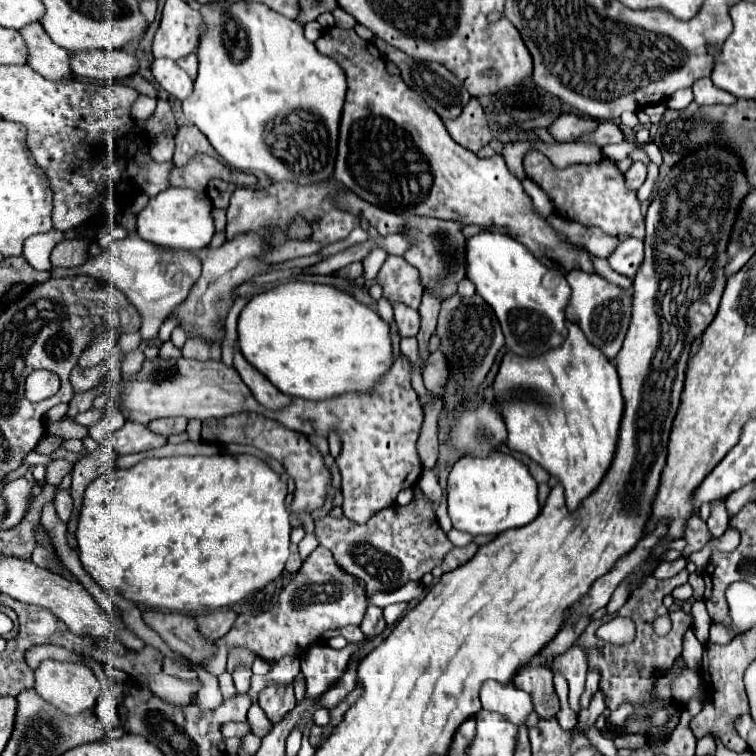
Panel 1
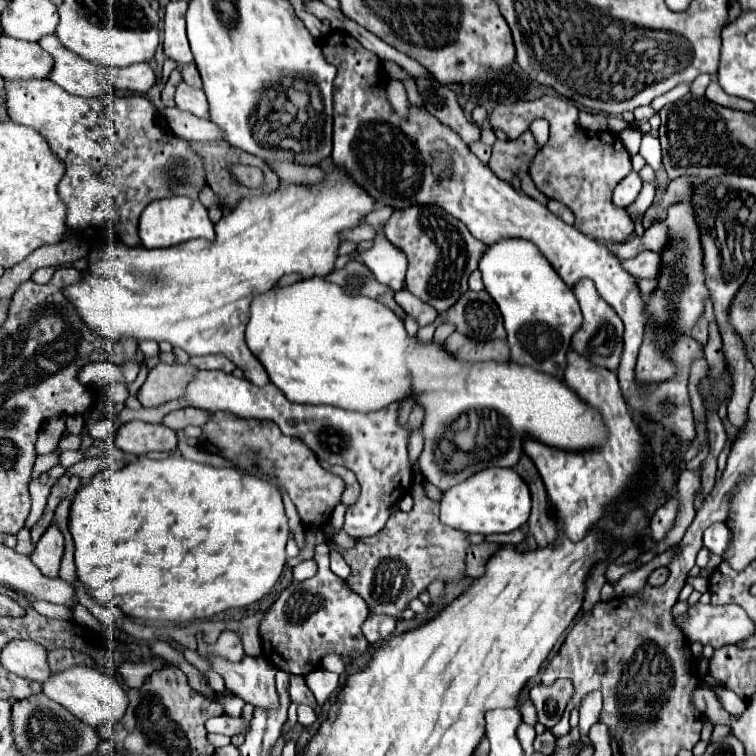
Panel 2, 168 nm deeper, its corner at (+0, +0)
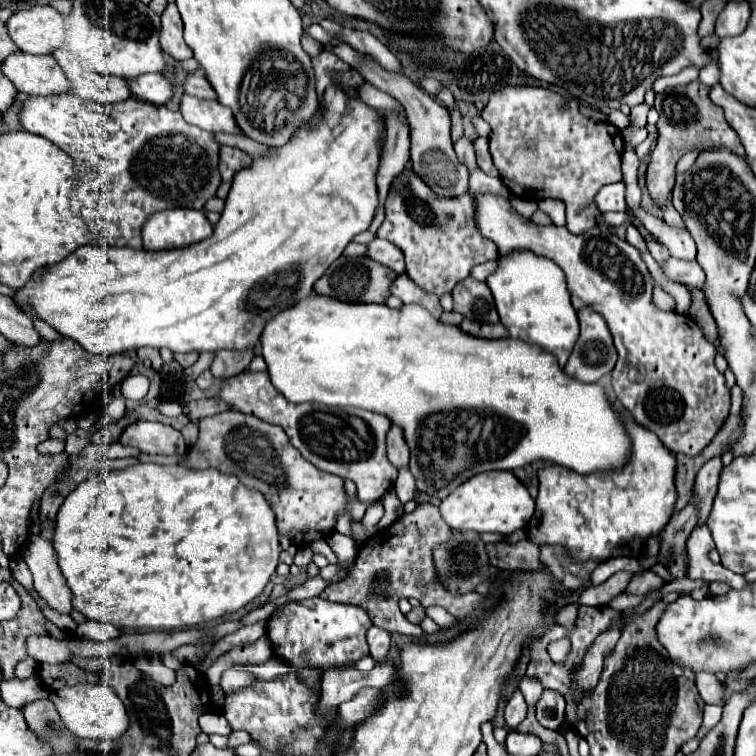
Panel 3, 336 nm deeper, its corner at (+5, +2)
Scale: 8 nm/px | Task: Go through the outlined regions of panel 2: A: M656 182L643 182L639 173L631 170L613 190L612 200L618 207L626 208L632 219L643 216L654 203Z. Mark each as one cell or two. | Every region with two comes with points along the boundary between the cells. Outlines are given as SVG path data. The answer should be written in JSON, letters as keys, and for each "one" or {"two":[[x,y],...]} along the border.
{"A":{"two":[[644,182],[638,194],[625,207]]}}

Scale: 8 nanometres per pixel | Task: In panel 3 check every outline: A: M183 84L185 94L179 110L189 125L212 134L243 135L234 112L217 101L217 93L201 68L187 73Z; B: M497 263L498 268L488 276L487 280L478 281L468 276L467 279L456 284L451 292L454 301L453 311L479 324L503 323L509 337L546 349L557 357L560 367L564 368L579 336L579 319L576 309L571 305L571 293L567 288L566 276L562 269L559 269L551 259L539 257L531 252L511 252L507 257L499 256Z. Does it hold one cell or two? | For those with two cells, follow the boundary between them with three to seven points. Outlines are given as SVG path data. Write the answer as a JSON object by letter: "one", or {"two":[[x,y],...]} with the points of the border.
{"A":{"two":[[185,94],[201,98],[216,100]]},"B":{"two":[[487,280],[486,284],[491,292],[499,321]]}}

